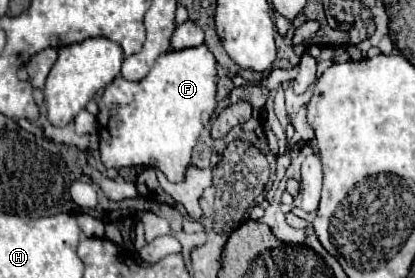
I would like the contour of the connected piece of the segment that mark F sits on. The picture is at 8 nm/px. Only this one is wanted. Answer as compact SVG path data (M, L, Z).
M205 45L195 49L165 51L157 57L145 79L115 79L105 89L105 95L101 95L97 103L97 123L101 129L101 111L105 111L105 131L109 133L109 143L117 143L119 153L123 153L117 157L117 163L125 163L127 167L153 167L163 171L171 183L181 183L191 165L191 151L215 111L215 93L215 57Z

